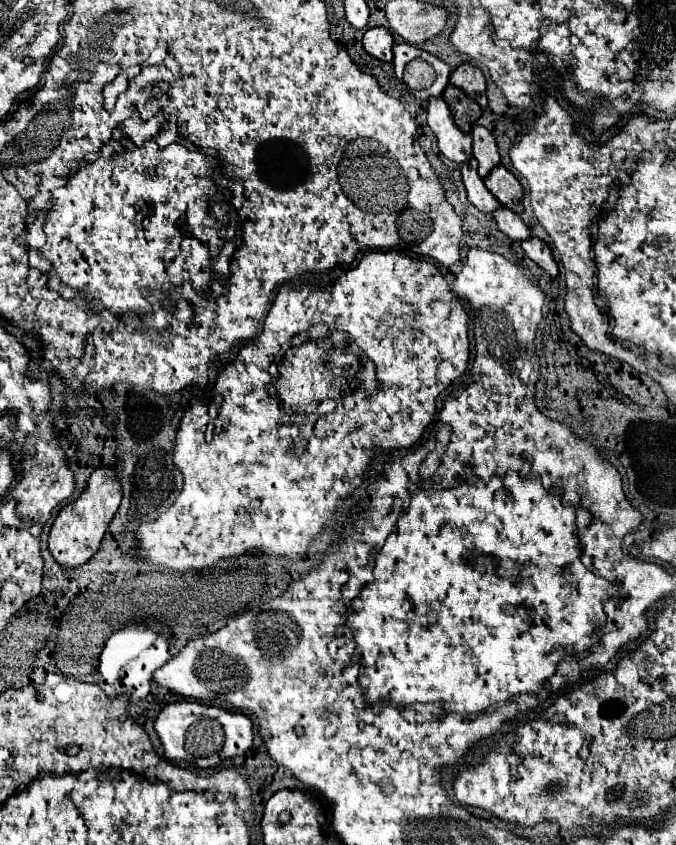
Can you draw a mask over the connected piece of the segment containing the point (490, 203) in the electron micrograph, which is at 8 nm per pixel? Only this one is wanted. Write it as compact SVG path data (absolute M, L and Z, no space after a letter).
M472 158L470 162L466 162L462 166L462 180L464 180L464 186L466 186L466 192L468 192L468 200L484 214L492 214L496 212L500 206L500 202L494 198L494 194L488 192L488 188L484 186L482 178L478 176L476 172L478 168L478 162Z

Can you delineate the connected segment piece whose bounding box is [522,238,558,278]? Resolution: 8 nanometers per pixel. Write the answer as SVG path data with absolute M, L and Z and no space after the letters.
M528 238L522 242L522 248L530 260L534 260L542 270L546 270L552 278L558 276L558 264L552 256L552 250L546 246L546 242L538 238Z

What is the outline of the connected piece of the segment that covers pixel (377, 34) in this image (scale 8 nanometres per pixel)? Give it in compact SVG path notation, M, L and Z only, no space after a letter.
M370 28L364 34L362 44L364 44L364 50L370 56L374 56L378 60L384 60L384 62L390 62L392 60L394 40L392 40L392 34L386 28Z

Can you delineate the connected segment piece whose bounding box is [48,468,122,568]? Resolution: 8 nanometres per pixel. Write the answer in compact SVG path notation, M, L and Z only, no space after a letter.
M96 470L90 480L86 490L82 492L82 496L70 504L66 504L56 522L52 524L52 530L48 534L48 550L52 552L54 560L62 566L62 568L78 568L82 564L86 564L100 548L100 542L108 530L108 524L112 520L112 516L116 514L118 506L122 502L122 490L120 484L116 482L116 478L112 478L112 474L108 474L106 470Z

